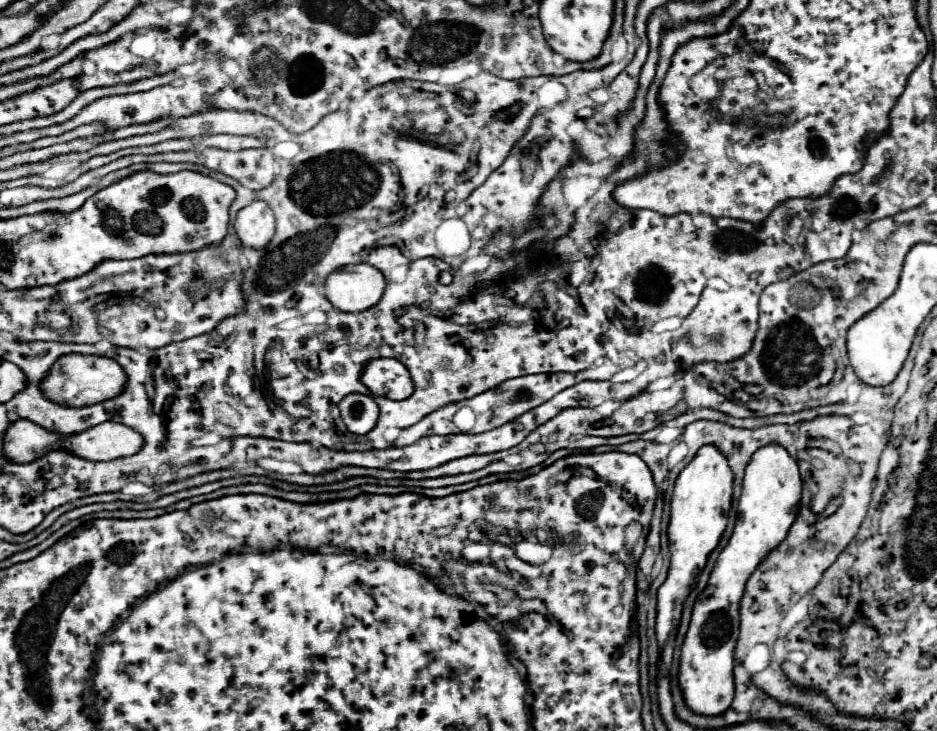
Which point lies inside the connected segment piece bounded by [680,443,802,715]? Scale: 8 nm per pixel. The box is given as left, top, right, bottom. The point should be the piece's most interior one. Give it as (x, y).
(771, 490)

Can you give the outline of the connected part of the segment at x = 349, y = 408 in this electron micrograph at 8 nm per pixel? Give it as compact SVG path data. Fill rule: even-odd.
M346 395L340 401L340 413L350 433L364 435L374 429L378 421L378 405L370 395Z

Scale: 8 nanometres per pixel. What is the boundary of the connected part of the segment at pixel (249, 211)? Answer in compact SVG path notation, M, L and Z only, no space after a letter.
M252 201L244 209L238 211L234 221L236 233L246 247L262 249L274 237L274 213L266 201Z

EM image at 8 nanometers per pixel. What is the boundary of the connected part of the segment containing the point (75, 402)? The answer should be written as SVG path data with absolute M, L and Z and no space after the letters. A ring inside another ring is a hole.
M70 353L56 359L56 363L46 373L44 381L40 381L40 391L44 393L44 397L48 397L58 405L86 407L86 405L94 405L104 399L116 397L124 389L124 385L126 385L126 373L114 359Z

